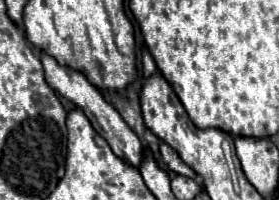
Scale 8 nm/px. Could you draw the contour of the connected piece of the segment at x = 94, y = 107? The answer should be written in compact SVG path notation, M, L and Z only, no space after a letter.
M41 52L39 54L41 62L43 62L43 68L45 68L45 80L47 84L57 90L59 94L63 94L67 100L71 100L73 104L77 104L79 108L83 108L83 112L87 114L89 122L93 124L93 128L109 142L111 150L123 158L125 162L129 162L131 166L139 166L141 160L143 160L143 142L137 138L137 134L125 124L125 120L119 116L119 112L103 98L103 94L85 78L85 74L81 74L79 70L73 70L69 66L61 66L55 58L51 58L49 54Z

